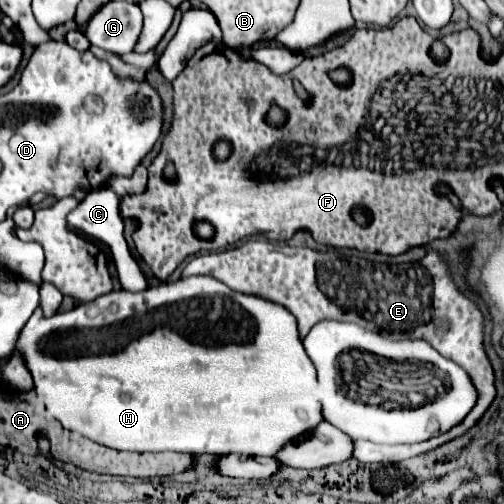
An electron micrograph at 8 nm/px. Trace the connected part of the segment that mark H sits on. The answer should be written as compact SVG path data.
M187 276L187 278L179 278L175 282L161 282L159 286L149 286L147 290L143 292L127 292L127 290L119 290L119 292L109 292L109 294L103 294L91 302L85 302L69 312L57 312L53 314L51 318L43 318L42 308L39 306L34 312L33 316L29 318L29 322L25 324L23 328L23 336L19 338L19 344L17 348L27 356L27 366L31 368L31 374L33 374L33 380L35 380L35 390L37 392L43 392L45 396L45 406L47 410L51 412L51 416L55 416L67 430L73 430L73 432L79 432L81 436L93 440L93 442L99 442L103 446L109 446L109 448L115 448L115 450L135 450L135 452L165 452L165 450L171 450L171 452L189 452L189 454L245 454L245 456L275 456L283 446L303 438L305 434L313 432L325 418L323 418L323 408L321 408L321 402L315 398L315 388L317 388L317 370L311 362L311 358L307 356L305 348L303 348L303 340L299 336L299 330L297 330L297 320L295 316L281 304L275 304L271 300L265 300L261 296L253 296L253 294L243 294L243 292L235 292L231 290L229 286L225 286L221 280L213 278L213 276Z

